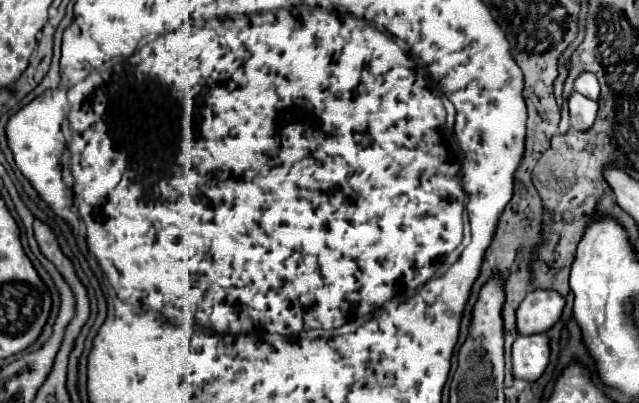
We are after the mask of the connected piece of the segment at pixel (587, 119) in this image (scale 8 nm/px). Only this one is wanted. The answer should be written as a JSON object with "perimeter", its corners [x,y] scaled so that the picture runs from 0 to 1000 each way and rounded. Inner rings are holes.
{"perimeter":[[[898,228],[889,243],[889,263],[892,263],[892,308],[901,323],[923,323],[933,303],[933,283],[936,283],[936,258],[930,248],[920,248],[917,238],[908,238],[905,228]]]}

